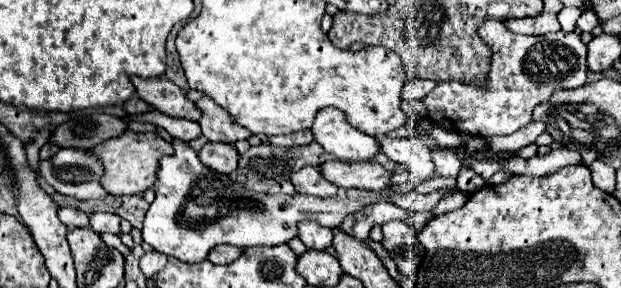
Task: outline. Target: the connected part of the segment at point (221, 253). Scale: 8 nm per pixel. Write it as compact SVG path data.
M220 244L218 248L212 248L208 252L208 262L212 264L230 264L242 254L242 248L234 248L228 244Z

